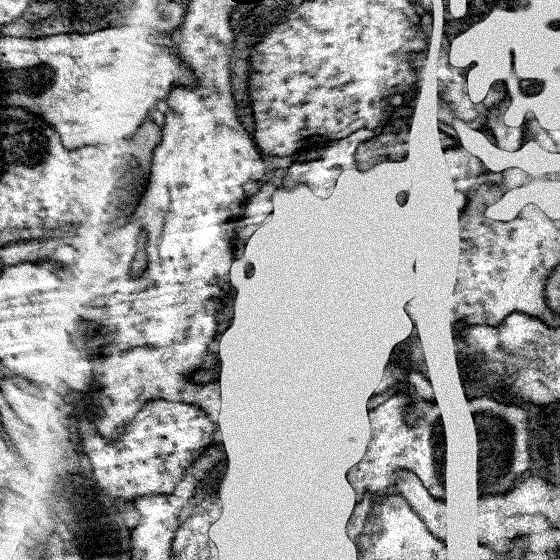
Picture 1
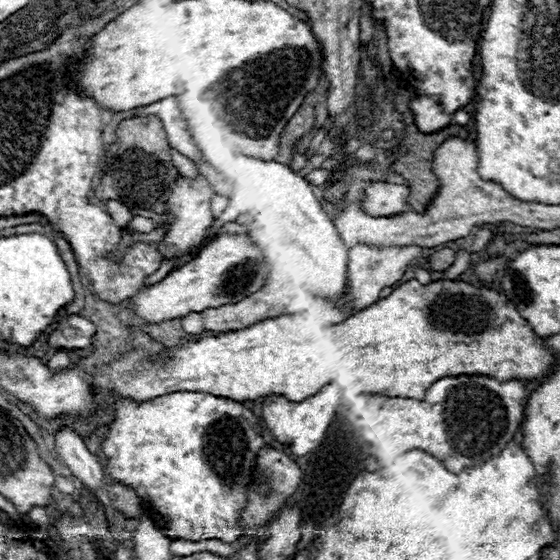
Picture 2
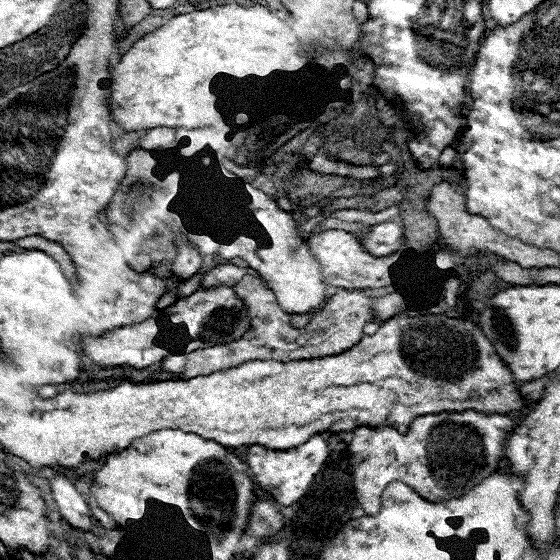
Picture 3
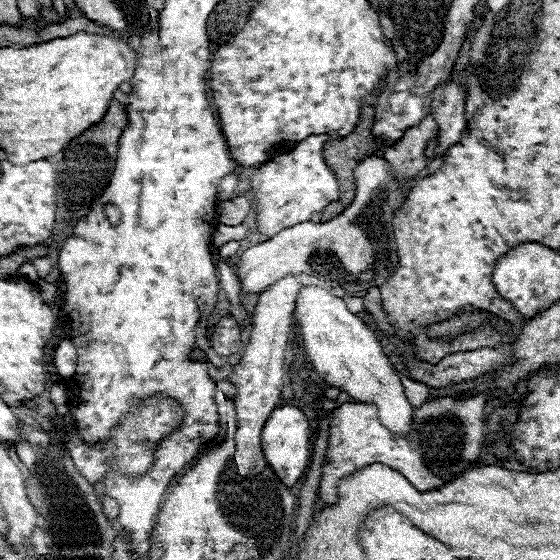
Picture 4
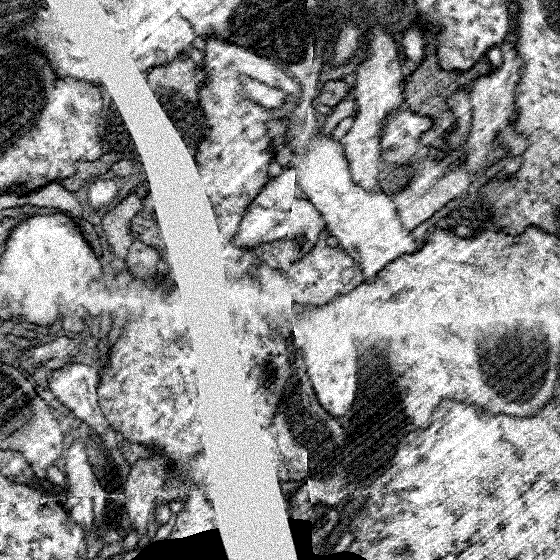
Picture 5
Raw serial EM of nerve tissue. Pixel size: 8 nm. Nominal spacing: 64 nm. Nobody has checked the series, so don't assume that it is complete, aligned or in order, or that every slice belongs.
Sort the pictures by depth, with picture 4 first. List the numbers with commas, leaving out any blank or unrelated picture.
4, 1, 5, 2, 3

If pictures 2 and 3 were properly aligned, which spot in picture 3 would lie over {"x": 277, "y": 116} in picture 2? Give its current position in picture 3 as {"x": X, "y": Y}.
{"x": 267, "y": 148}

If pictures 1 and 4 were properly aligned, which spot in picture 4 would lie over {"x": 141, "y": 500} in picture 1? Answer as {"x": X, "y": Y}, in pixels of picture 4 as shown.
{"x": 119, "y": 488}

